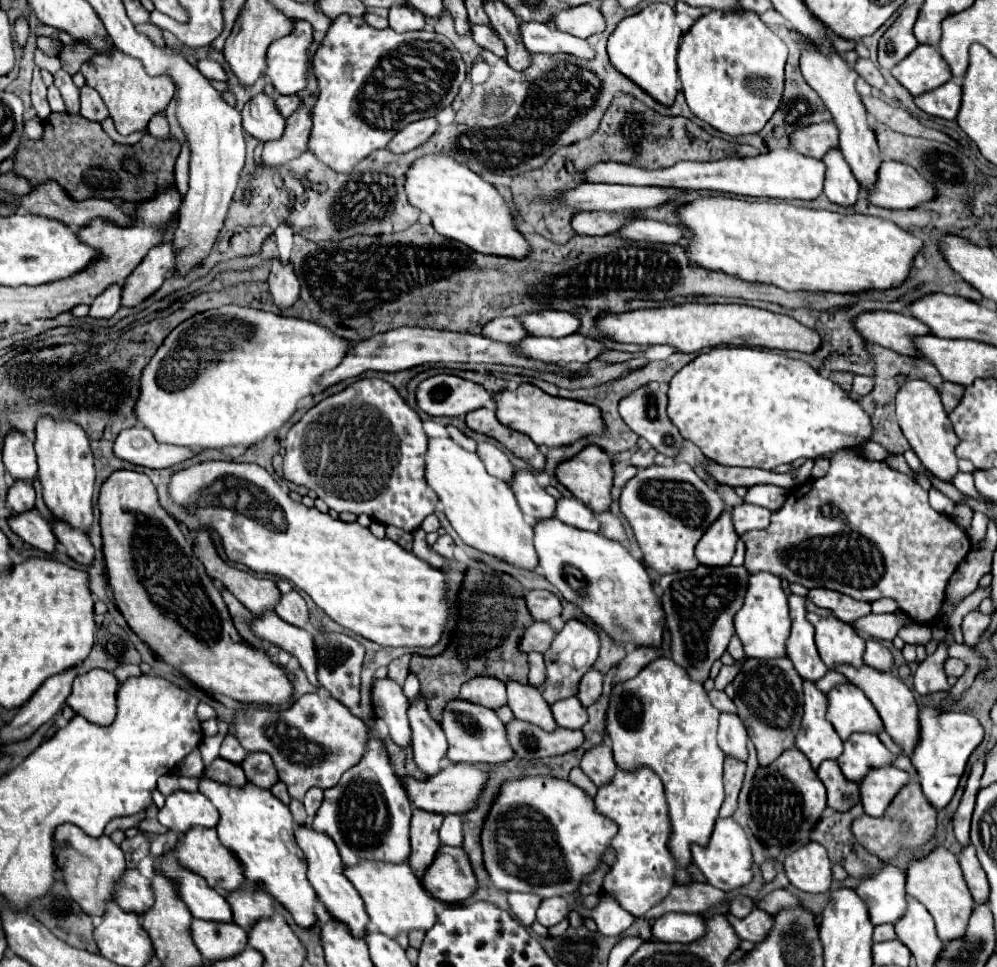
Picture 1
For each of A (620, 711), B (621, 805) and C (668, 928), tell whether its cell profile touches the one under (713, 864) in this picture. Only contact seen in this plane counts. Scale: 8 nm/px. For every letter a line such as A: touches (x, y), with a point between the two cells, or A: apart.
A: touches (701, 845)
B: apart
C: apart

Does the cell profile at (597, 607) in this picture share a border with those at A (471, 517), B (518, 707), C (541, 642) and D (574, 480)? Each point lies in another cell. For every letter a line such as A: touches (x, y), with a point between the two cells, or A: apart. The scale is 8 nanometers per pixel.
A: touches (534, 547)
B: apart
C: apart
D: touches (584, 504)

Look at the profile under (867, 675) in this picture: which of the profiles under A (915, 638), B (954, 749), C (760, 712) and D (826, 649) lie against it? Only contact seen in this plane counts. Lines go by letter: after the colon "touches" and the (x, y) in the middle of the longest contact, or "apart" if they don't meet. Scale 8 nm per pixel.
A: apart
B: touches (918, 734)
C: apart
D: touches (847, 663)

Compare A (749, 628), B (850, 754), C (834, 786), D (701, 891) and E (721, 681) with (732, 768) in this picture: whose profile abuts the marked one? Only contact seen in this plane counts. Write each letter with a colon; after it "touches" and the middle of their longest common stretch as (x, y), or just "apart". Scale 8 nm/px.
A: apart
B: apart
C: apart
D: apart
E: apart

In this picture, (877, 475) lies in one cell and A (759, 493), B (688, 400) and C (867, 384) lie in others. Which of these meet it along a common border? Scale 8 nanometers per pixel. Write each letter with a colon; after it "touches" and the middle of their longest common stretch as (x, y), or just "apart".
A: touches (784, 502)
B: touches (840, 450)
C: apart

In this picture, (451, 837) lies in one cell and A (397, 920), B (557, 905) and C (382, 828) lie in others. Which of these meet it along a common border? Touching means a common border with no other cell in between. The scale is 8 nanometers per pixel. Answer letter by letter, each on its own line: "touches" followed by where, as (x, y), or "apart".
A: apart
B: apart
C: apart

